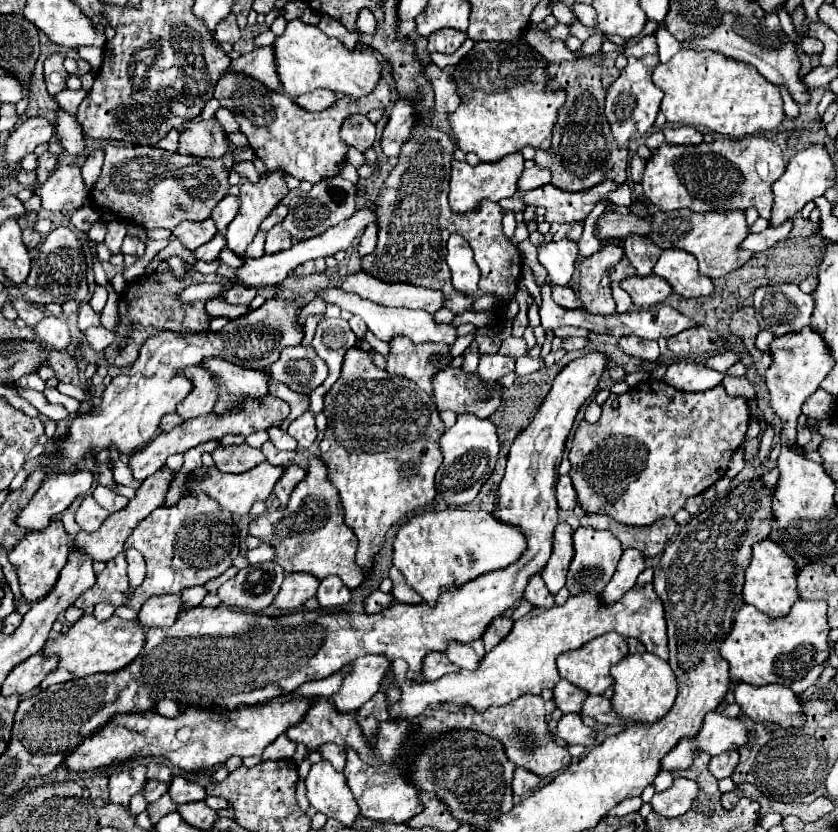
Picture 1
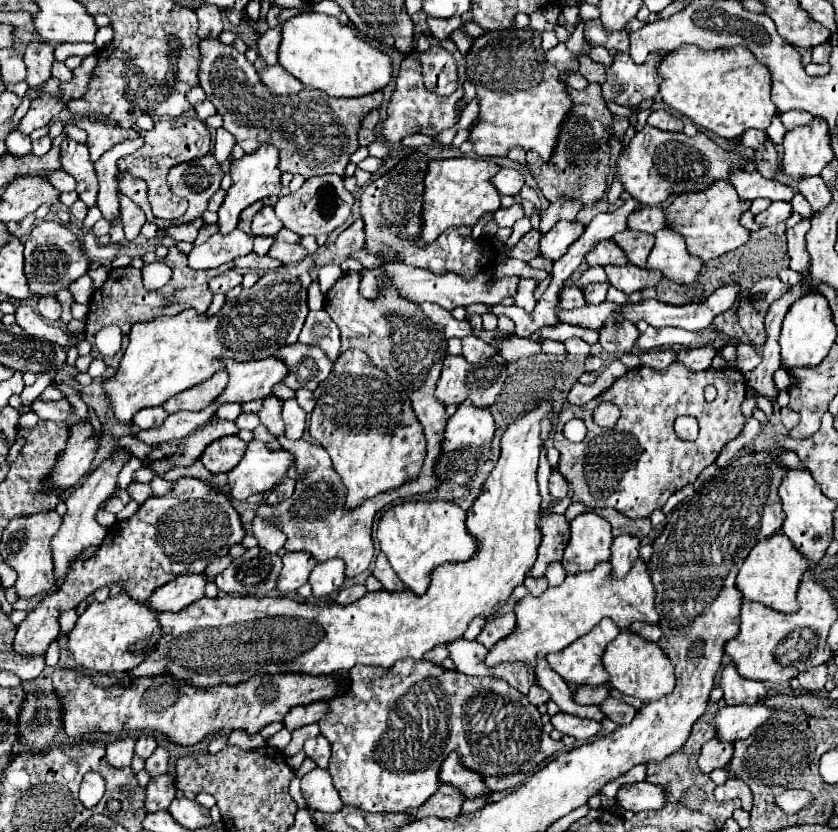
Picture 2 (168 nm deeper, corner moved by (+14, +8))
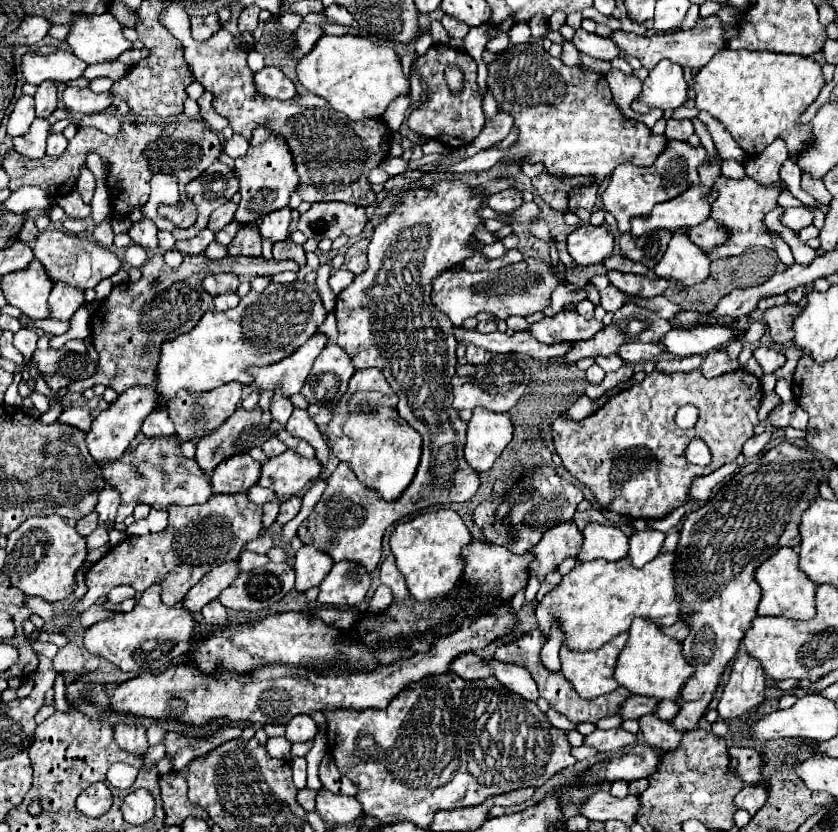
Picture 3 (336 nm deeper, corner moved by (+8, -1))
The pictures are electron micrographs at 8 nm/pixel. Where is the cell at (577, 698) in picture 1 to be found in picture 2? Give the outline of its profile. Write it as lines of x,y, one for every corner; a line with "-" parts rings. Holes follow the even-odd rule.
578,684
576,692
572,692
572,698
576,704
600,704
602,698
608,696
606,686
588,686
588,684

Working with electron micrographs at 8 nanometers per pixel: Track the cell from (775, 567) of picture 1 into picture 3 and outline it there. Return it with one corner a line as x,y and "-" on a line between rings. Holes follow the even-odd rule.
782,547
776,555
764,561
756,571
756,581
762,587
758,615
782,615
788,619
808,621
816,615
816,583
812,583
798,567
798,551

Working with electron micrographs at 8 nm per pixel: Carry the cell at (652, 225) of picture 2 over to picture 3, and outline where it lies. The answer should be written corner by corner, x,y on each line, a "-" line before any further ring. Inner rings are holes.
706,219
706,223
700,223
696,227
696,245
702,251
712,251
714,247
720,247
728,239
728,229
722,223
716,223
714,219

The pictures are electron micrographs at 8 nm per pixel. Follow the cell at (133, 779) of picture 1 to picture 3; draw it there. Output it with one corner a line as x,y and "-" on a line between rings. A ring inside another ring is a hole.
120,721
116,725
116,733
114,733
116,743
126,749
132,751
136,755
142,755
148,749
148,739
146,739
146,727
138,725
138,723
126,723

